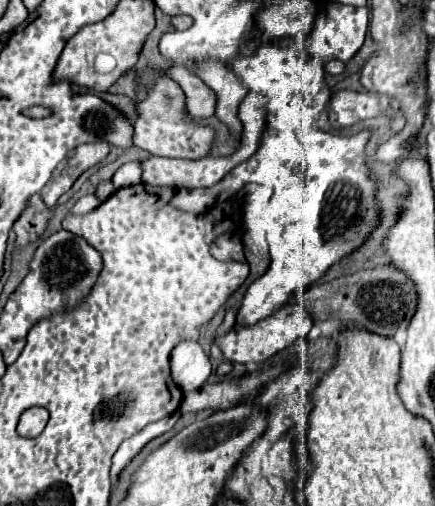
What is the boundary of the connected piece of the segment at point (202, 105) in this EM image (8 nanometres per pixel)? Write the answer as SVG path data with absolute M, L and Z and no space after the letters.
M174 67L168 71L168 77L172 77L186 93L186 107L194 119L208 119L214 115L216 95L198 75L192 71L188 73L186 67Z

